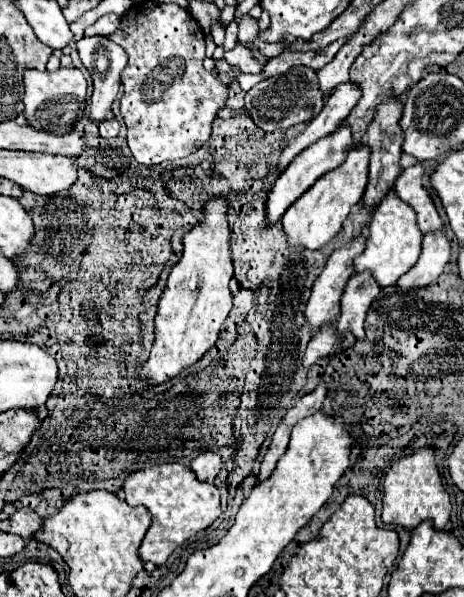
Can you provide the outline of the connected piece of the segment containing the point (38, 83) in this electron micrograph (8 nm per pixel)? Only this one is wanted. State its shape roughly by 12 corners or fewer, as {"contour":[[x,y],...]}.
{"contour":[[77,68],[27,70],[25,118],[39,128],[37,110],[65,96],[85,100]]}

